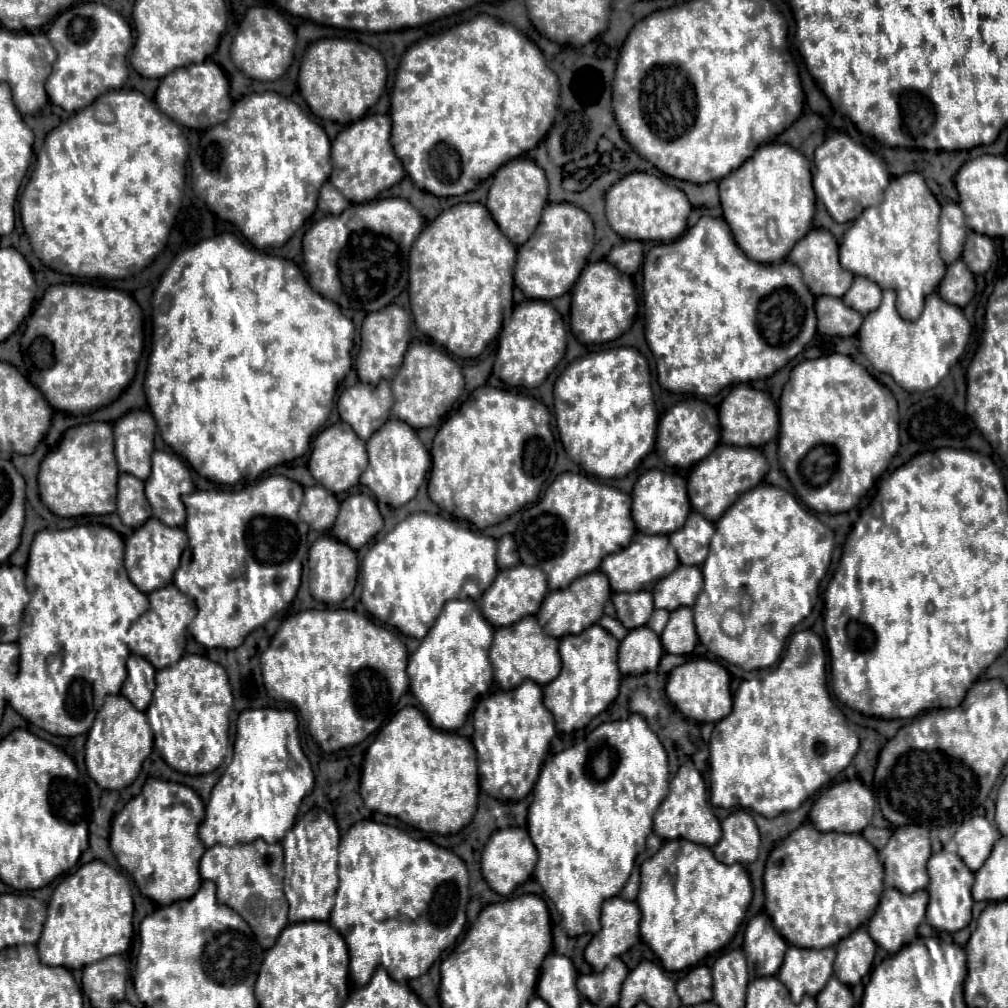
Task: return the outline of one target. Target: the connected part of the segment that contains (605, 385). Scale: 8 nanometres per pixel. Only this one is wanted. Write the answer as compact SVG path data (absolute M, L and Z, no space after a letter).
M621 346L611 350L589 352L573 360L555 382L555 418L567 456L595 478L623 478L639 466L639 462L654 450L657 412L649 386L651 374L645 356L637 348Z

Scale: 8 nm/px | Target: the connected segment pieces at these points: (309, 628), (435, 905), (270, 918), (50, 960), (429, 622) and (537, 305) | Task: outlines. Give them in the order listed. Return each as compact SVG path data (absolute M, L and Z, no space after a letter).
M345 608L303 610L289 616L271 638L269 648L261 656L261 670L267 694L273 700L291 702L305 718L315 742L335 752L363 742L369 734L379 730L395 714L395 704L409 686L407 678L407 648L391 630L375 624L363 614Z
M371 820L353 824L339 844L339 888L329 924L341 932L351 958L351 978L363 986L377 966L383 966L395 982L405 982L425 974L443 950L451 948L467 922L469 872L465 862L451 850L431 840L415 840L406 831Z
M257 842L239 846L213 846L201 858L201 876L217 884L217 902L237 910L253 930L263 948L273 946L277 934L287 926L287 902L283 896L283 864L281 844L267 844L267 850Z
M101 860L83 864L75 874L65 876L53 890L47 906L47 920L37 942L41 962L79 970L101 958L123 954L133 936L133 898L129 880Z
M417 512L401 520L377 540L361 562L361 602L369 614L411 638L423 638L441 614L447 600L479 600L499 568L495 562L495 538L465 528L439 514Z
M525 300L515 306L509 324L502 327L493 374L509 386L535 388L563 358L565 348L565 324L561 314L545 300Z

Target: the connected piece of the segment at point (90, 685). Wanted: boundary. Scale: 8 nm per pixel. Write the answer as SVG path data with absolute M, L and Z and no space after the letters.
M81 524L81 526L73 526L67 530L39 530L33 538L31 550L29 550L29 562L27 562L27 576L25 576L25 586L27 592L31 596L23 620L21 620L21 632L19 632L19 674L13 680L13 684L7 688L7 702L13 706L13 710L17 710L25 720L29 720L31 724L47 730L49 734L57 734L57 736L79 736L85 734L89 730L89 726L93 724L95 714L99 712L99 708L105 702L105 696L109 694L117 694L121 690L121 682L125 680L125 660L131 654L127 642L135 642L133 640L133 624L137 622L137 618L149 608L149 594L145 594L131 584L125 566L123 566L123 538L119 532L115 532L109 526L101 526L101 524Z

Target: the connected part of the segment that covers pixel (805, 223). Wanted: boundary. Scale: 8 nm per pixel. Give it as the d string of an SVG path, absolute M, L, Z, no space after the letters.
M789 144L759 146L749 160L745 160L737 170L733 170L733 174L719 180L719 196L723 218L729 222L735 242L755 262L781 262L789 254L793 244L811 230L811 220L815 214L815 194L811 186L809 162L799 150Z

